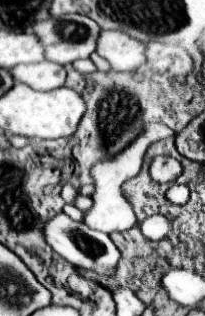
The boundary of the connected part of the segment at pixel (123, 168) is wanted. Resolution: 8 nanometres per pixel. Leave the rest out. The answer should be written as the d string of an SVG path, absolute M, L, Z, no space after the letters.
M151 124L145 128L145 132L129 146L125 148L121 154L117 154L113 160L109 162L99 162L93 166L91 176L95 180L95 196L93 196L93 208L89 212L85 212L85 224L93 230L101 230L105 234L113 234L113 232L125 232L129 228L133 228L137 224L135 212L131 202L123 196L121 186L125 184L125 180L131 180L133 176L137 176L141 172L143 166L143 156L147 152L147 148L163 138L171 138L175 136L175 132L163 124Z

